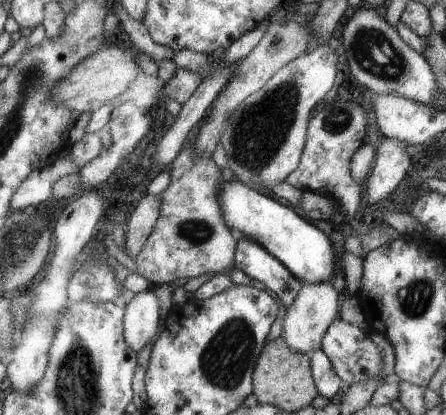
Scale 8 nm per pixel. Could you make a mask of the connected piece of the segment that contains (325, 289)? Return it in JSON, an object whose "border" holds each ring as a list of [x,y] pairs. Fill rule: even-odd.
{"border":[[[320,282],[302,286],[294,303],[288,306],[284,317],[282,337],[293,350],[313,354],[321,349],[321,341],[330,324],[339,317],[340,299],[338,291],[330,282]]]}

